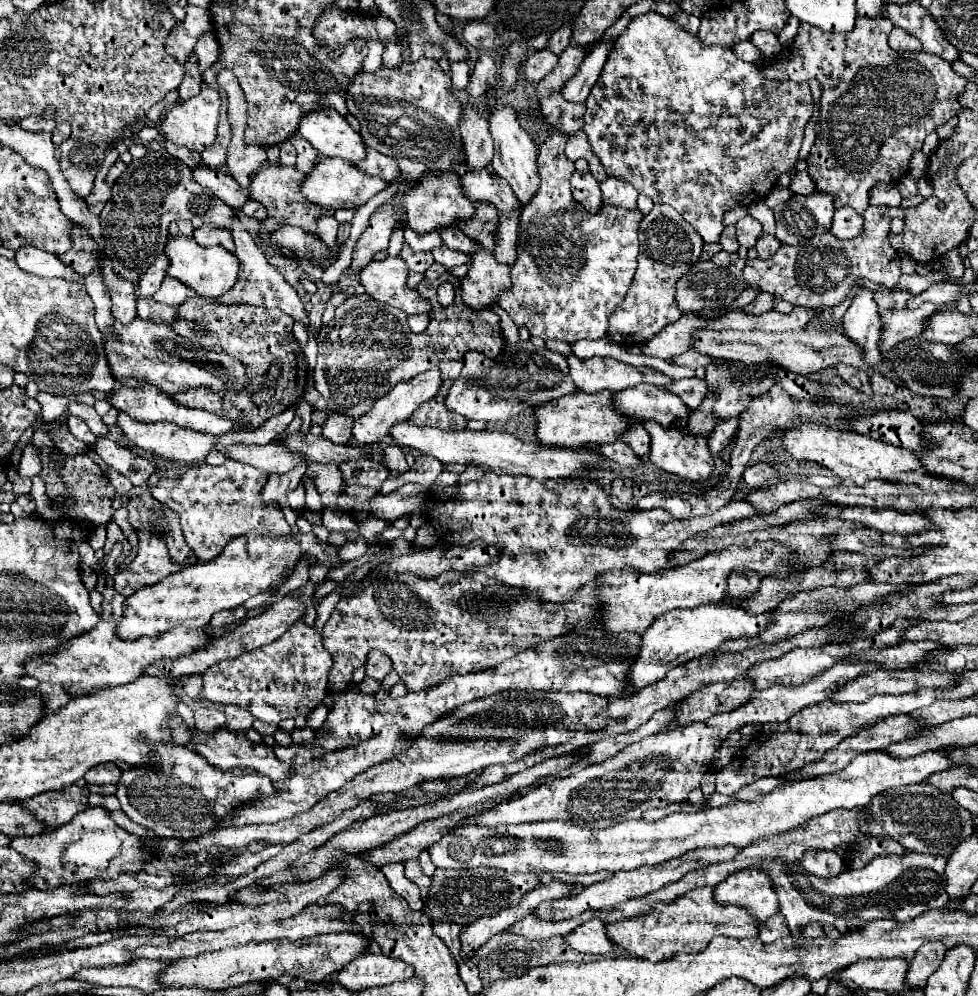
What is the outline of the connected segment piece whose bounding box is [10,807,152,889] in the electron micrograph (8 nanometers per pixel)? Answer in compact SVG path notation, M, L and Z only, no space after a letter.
M88 807L78 813L68 825L56 827L34 837L14 837L10 847L36 863L36 873L28 877L36 889L54 889L60 885L84 883L96 877L114 879L122 871L142 871L142 865L152 857L142 839L116 827L112 817L102 807Z

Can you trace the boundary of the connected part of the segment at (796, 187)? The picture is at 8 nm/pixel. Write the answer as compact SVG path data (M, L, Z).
M800 171L800 173L796 173L796 177L792 179L790 189L792 189L794 193L800 193L800 195L810 195L810 193L816 191L816 185L814 185L812 177L810 177L806 171Z

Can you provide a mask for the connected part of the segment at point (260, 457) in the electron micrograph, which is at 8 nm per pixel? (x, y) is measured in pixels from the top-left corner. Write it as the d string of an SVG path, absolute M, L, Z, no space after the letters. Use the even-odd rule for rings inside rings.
M228 445L228 447L214 447L222 451L228 459L234 459L238 463L246 463L252 467L258 467L266 473L286 473L296 465L296 461L302 461L302 457L292 457L292 453L284 453L280 445Z

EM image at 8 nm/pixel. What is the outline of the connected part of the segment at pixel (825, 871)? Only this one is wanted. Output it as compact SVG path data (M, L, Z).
M808 851L802 857L802 865L816 877L836 877L836 873L844 871L844 861L834 851Z

